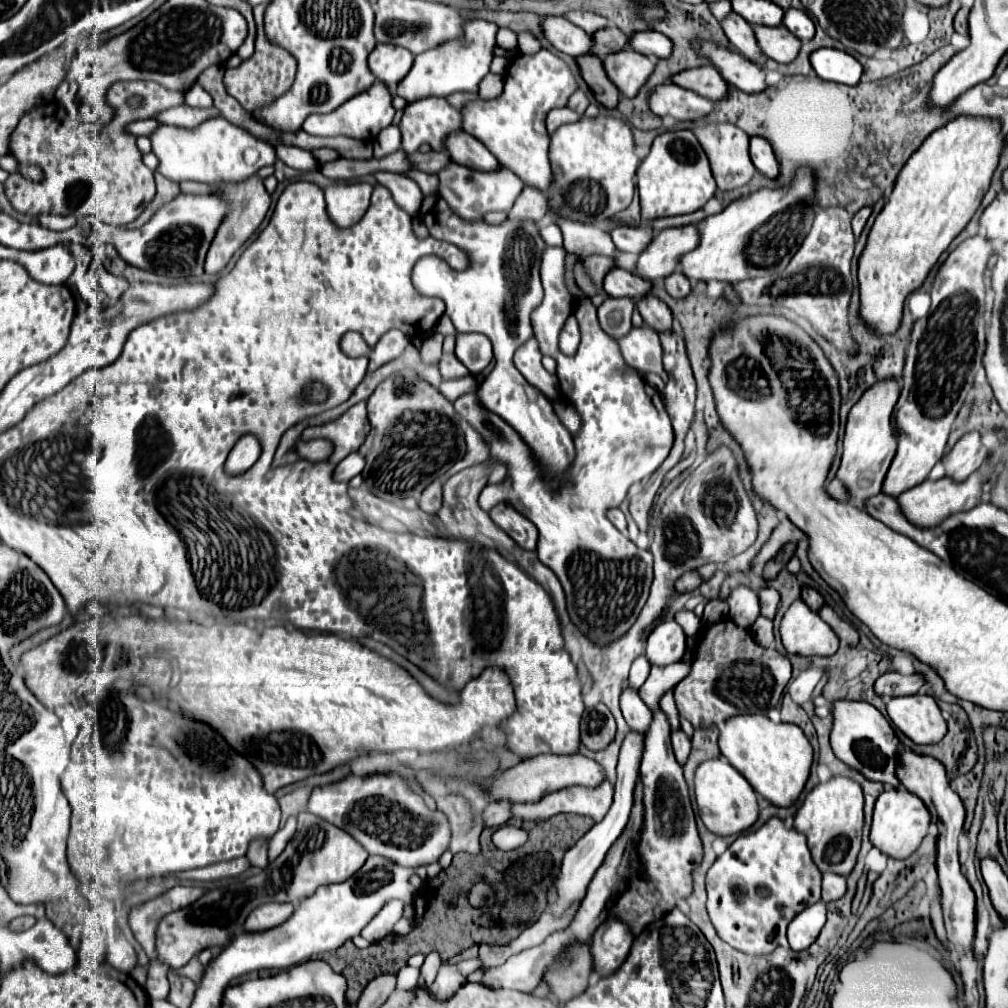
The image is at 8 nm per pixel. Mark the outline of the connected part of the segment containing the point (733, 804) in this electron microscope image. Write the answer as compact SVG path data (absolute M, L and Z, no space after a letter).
M711 758L699 764L695 772L695 800L699 808L699 816L709 832L717 836L741 834L747 830L759 816L757 794L751 784L723 758Z

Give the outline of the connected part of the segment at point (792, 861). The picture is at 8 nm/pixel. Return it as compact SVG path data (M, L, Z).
M769 818L759 830L741 834L707 872L707 912L721 940L745 954L773 952L787 932L789 922L807 906L821 900L821 872L807 848L805 834L785 828L783 820Z

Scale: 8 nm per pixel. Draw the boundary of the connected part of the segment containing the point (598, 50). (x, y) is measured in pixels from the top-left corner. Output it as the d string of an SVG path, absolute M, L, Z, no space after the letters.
M609 26L609 30L601 30L599 34L593 36L595 46L593 46L593 54L597 56L607 56L613 52L621 52L629 46L629 34L621 32L615 26Z

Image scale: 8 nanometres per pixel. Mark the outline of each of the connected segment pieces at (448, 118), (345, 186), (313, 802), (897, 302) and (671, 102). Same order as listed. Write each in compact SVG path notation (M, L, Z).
M429 96L429 98L421 98L415 102L409 102L405 106L403 112L403 120L401 120L401 148L406 153L412 154L418 151L420 142L425 142L435 150L435 152L445 152L445 140L449 134L463 130L463 114L453 108L445 98L437 98L437 96Z
M337 182L324 189L327 212L341 226L351 226L369 208L373 186L367 182Z
M377 774L373 778L349 776L337 784L321 786L311 792L307 812L349 832L369 854L389 858L399 866L425 866L439 860L449 846L449 822L443 812L427 810L397 774Z
M963 114L953 118L945 126L937 128L921 144L921 148L909 158L907 166L899 172L897 184L869 232L867 246L859 258L859 272L857 272L859 290L861 290L861 316L867 318L871 326L877 326L881 334L891 334L893 330L897 330L905 298L923 284L937 258L947 250L953 238L973 218L985 192L989 190L1003 148L1005 148L1005 134L1001 130L999 118Z
M677 84L657 86L653 98L649 98L649 106L661 118L669 114L677 120L699 120L713 112L713 102L709 98Z

